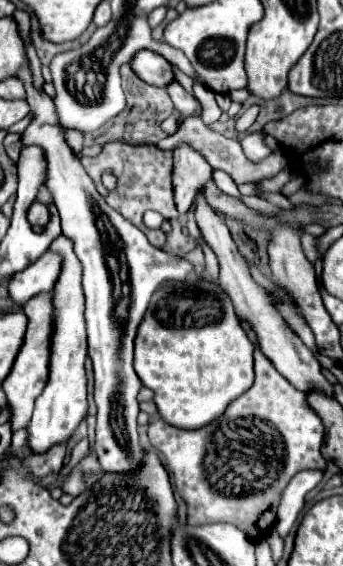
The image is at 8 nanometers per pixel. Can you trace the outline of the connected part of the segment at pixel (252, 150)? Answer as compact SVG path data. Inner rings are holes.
M256 131L256 133L248 133L242 141L240 141L242 149L244 149L244 155L252 161L252 163L258 163L262 159L266 159L272 149L264 143L264 131Z

